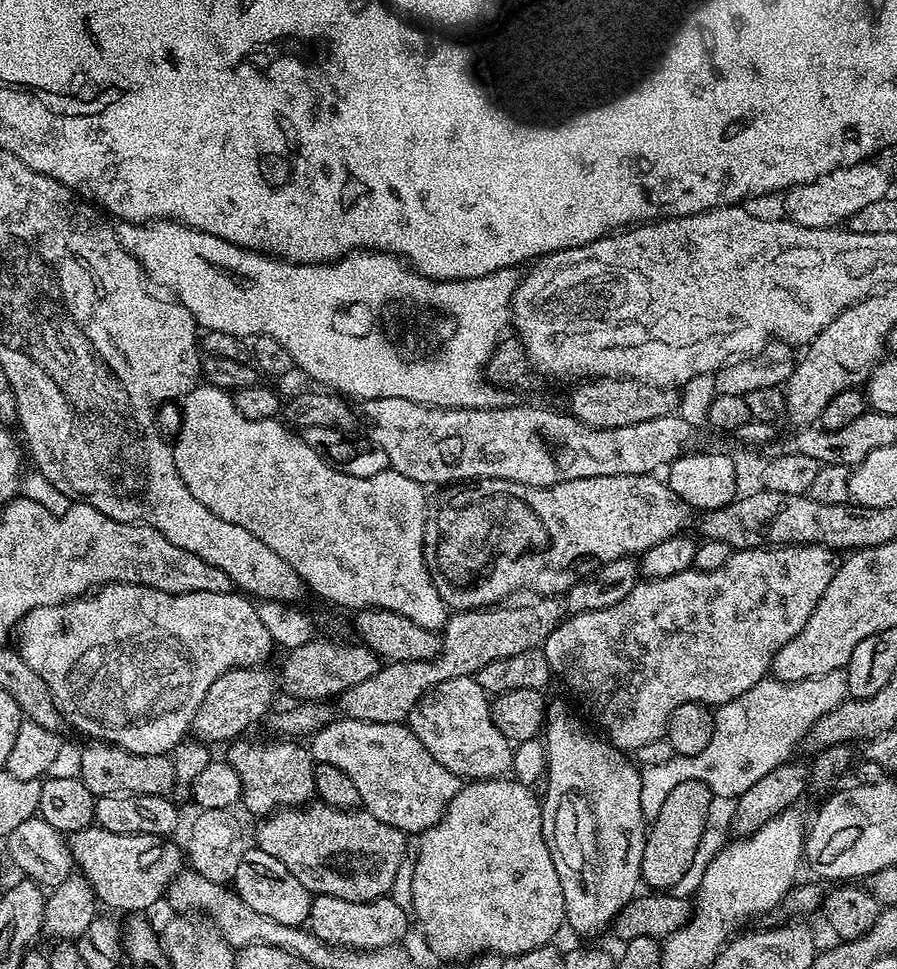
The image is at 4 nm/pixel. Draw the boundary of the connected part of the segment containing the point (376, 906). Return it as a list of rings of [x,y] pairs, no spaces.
[[[316,896],[312,902],[307,923],[310,931],[322,942],[339,948],[356,948],[360,952],[369,952],[375,948],[385,948],[391,944],[400,944],[408,932],[409,913],[398,906],[391,898],[381,898],[375,902],[346,902],[346,898]]]

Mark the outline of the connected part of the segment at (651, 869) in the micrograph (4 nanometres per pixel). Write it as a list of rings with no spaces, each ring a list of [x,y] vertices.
[[[690,779],[674,786],[669,797],[662,802],[658,818],[651,821],[649,830],[645,835],[643,846],[641,881],[645,887],[650,886],[656,892],[671,891],[674,885],[682,880],[683,874],[694,862],[695,851],[701,842],[702,834],[709,827],[710,810],[714,803],[712,791],[704,782]]]

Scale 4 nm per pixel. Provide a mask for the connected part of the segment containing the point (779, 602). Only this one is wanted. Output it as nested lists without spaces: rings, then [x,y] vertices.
[[[789,544],[787,546],[773,546],[771,548],[742,548],[733,551],[730,562],[718,570],[709,572],[697,572],[689,570],[682,574],[670,574],[670,578],[661,580],[645,579],[634,586],[622,602],[615,606],[606,606],[606,610],[590,610],[589,612],[577,612],[561,619],[560,625],[553,630],[550,638],[546,638],[543,650],[546,654],[546,662],[550,662],[553,677],[561,680],[576,696],[581,696],[588,703],[594,719],[600,723],[599,731],[606,737],[608,743],[625,753],[635,753],[636,749],[646,746],[646,742],[665,739],[668,723],[683,704],[707,704],[719,706],[746,694],[750,686],[754,686],[759,680],[769,675],[774,658],[806,622],[810,622],[810,614],[818,606],[822,594],[826,594],[826,586],[830,586],[830,578],[834,578],[838,556],[833,549],[825,548],[823,544]]]

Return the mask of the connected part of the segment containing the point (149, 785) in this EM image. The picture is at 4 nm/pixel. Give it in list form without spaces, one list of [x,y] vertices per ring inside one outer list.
[[[92,742],[80,749],[81,782],[92,796],[167,796],[175,790],[175,766],[168,756],[134,754],[107,742]]]

